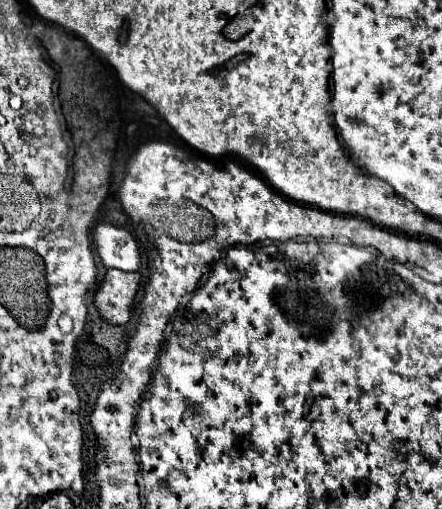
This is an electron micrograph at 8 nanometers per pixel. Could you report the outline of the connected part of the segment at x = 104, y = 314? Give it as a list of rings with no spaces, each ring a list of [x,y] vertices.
[[[108,269],[94,295],[94,305],[100,311],[100,317],[110,325],[128,323],[138,287],[140,287],[138,273]]]

